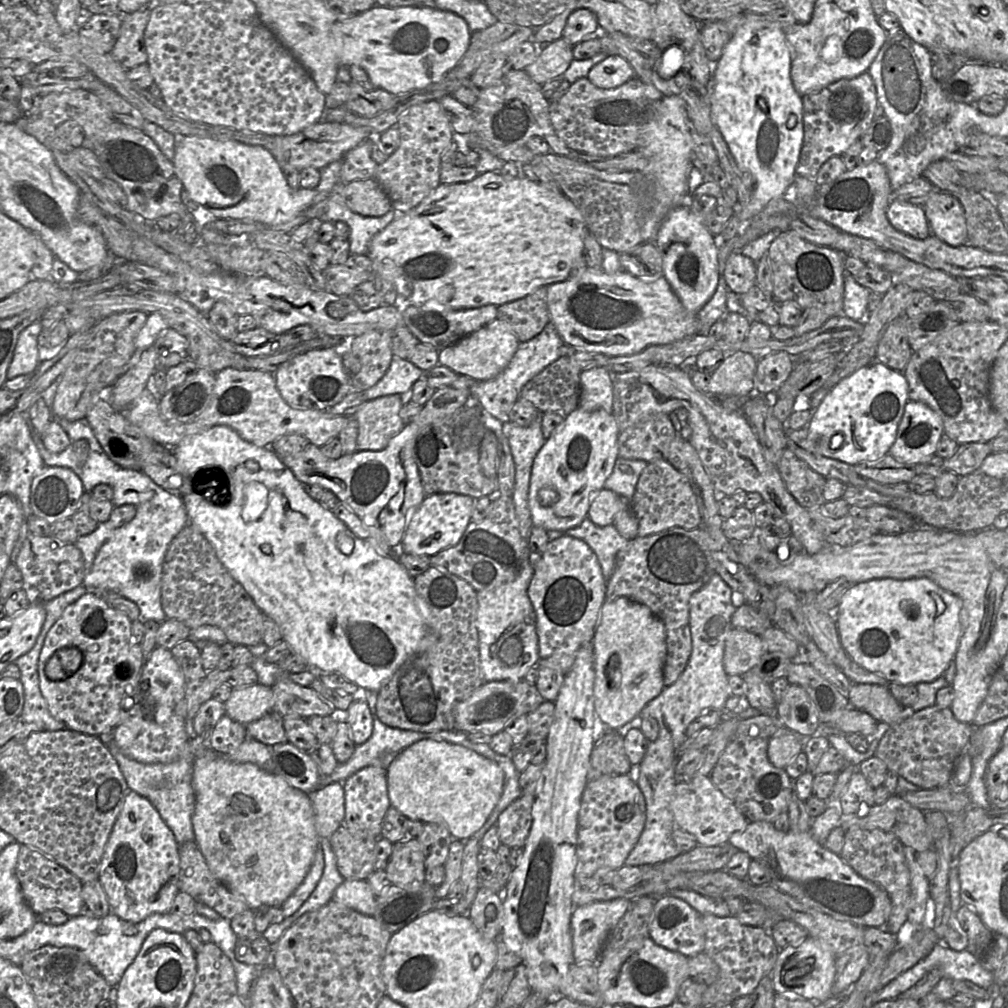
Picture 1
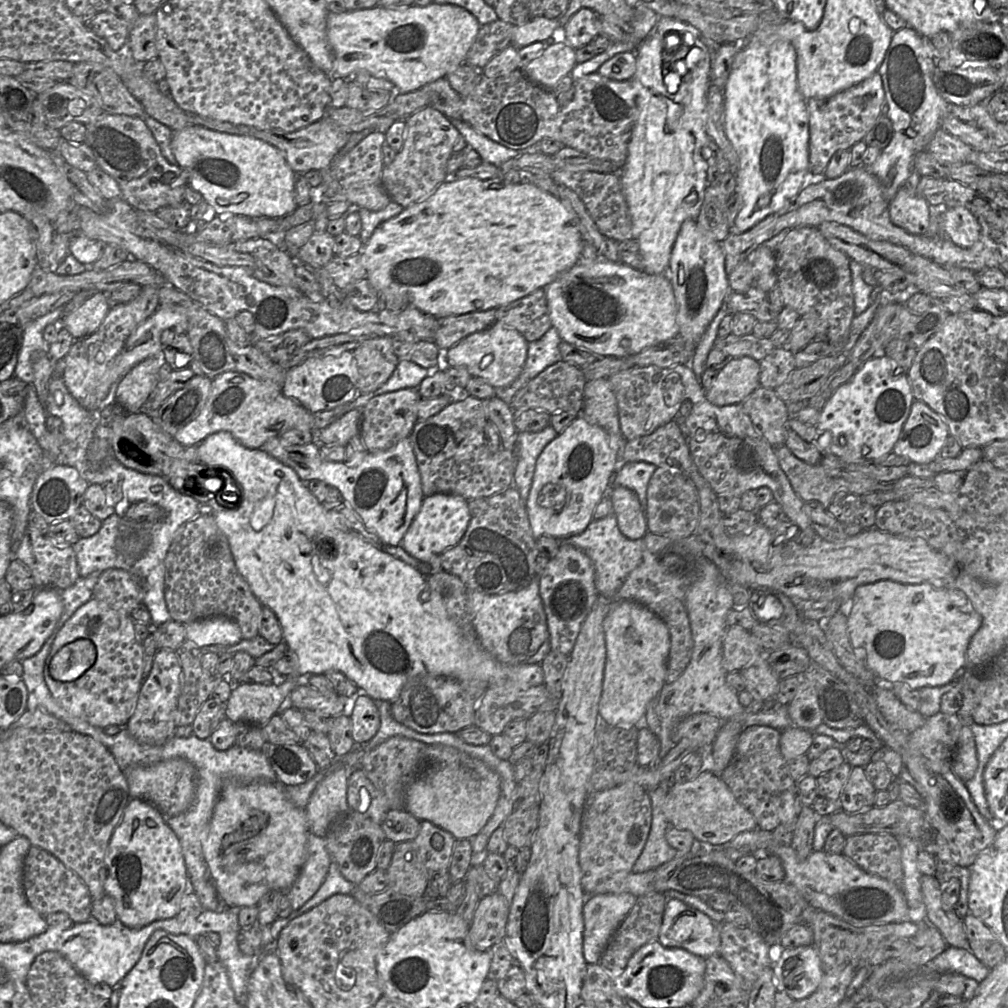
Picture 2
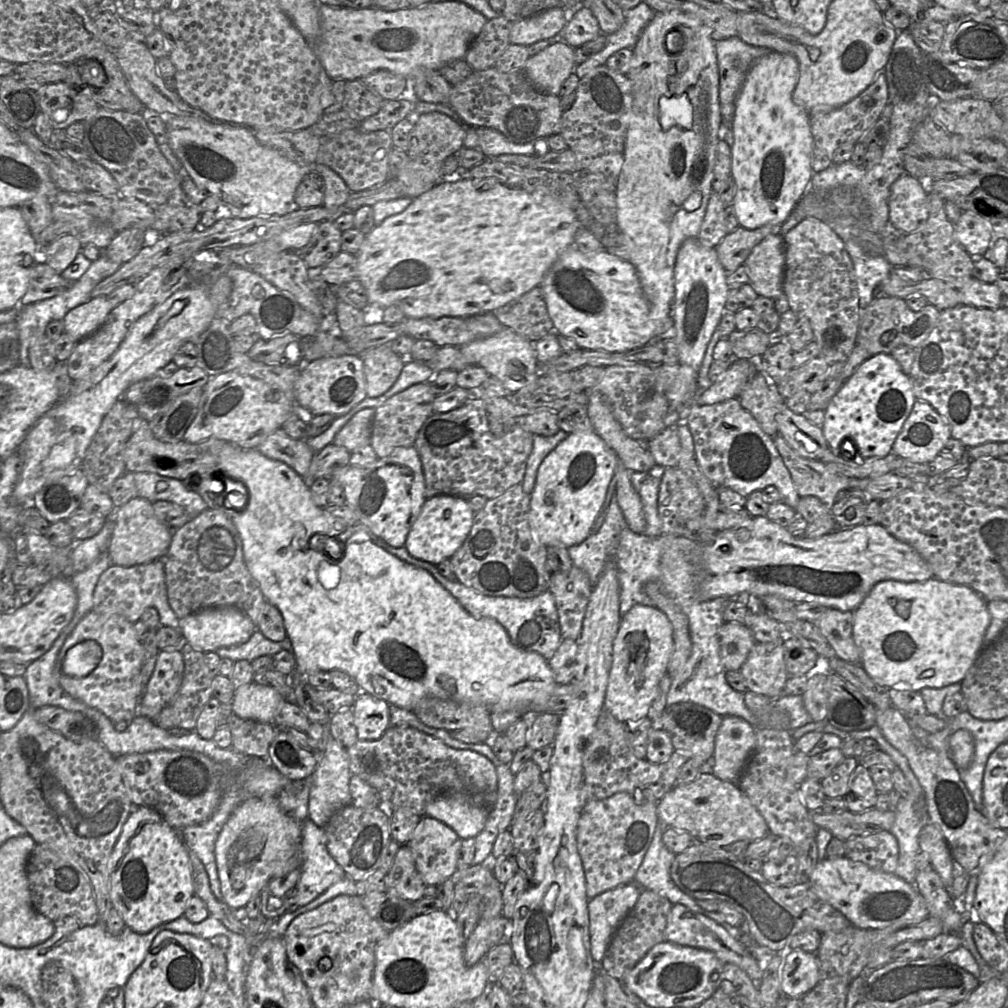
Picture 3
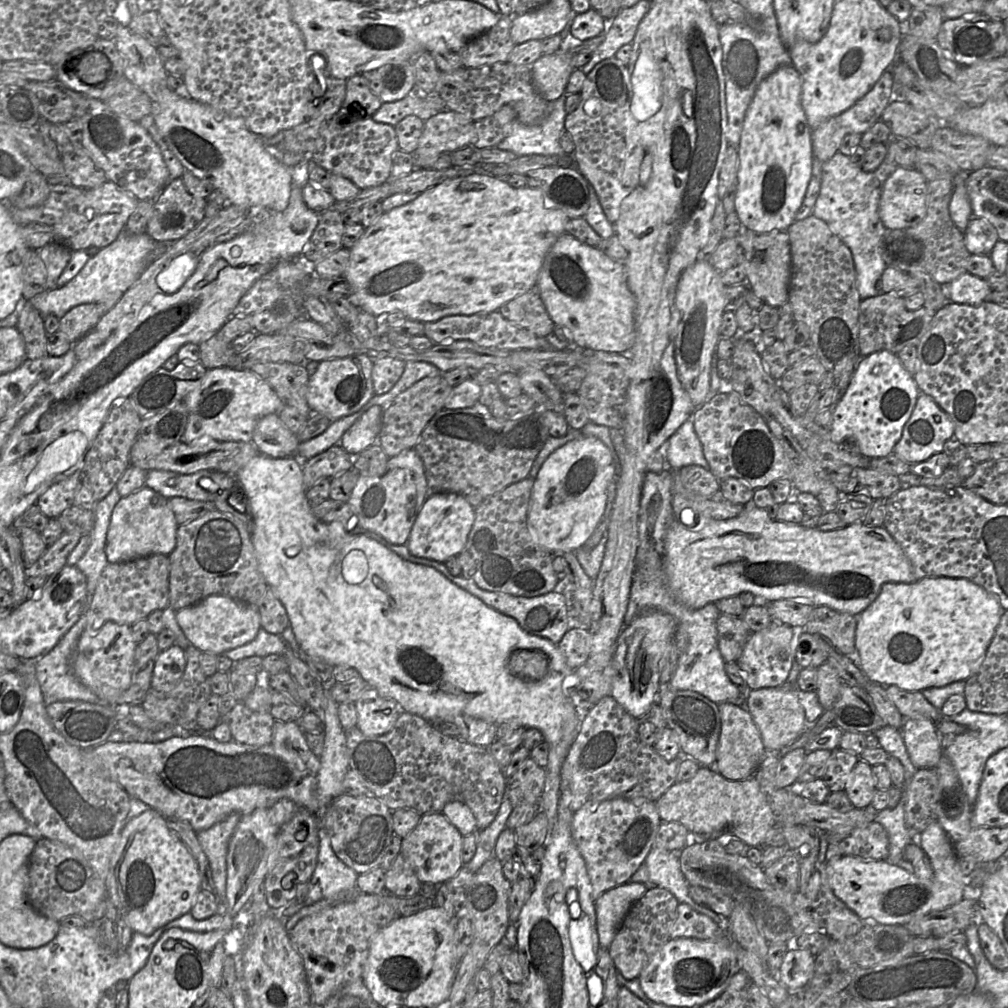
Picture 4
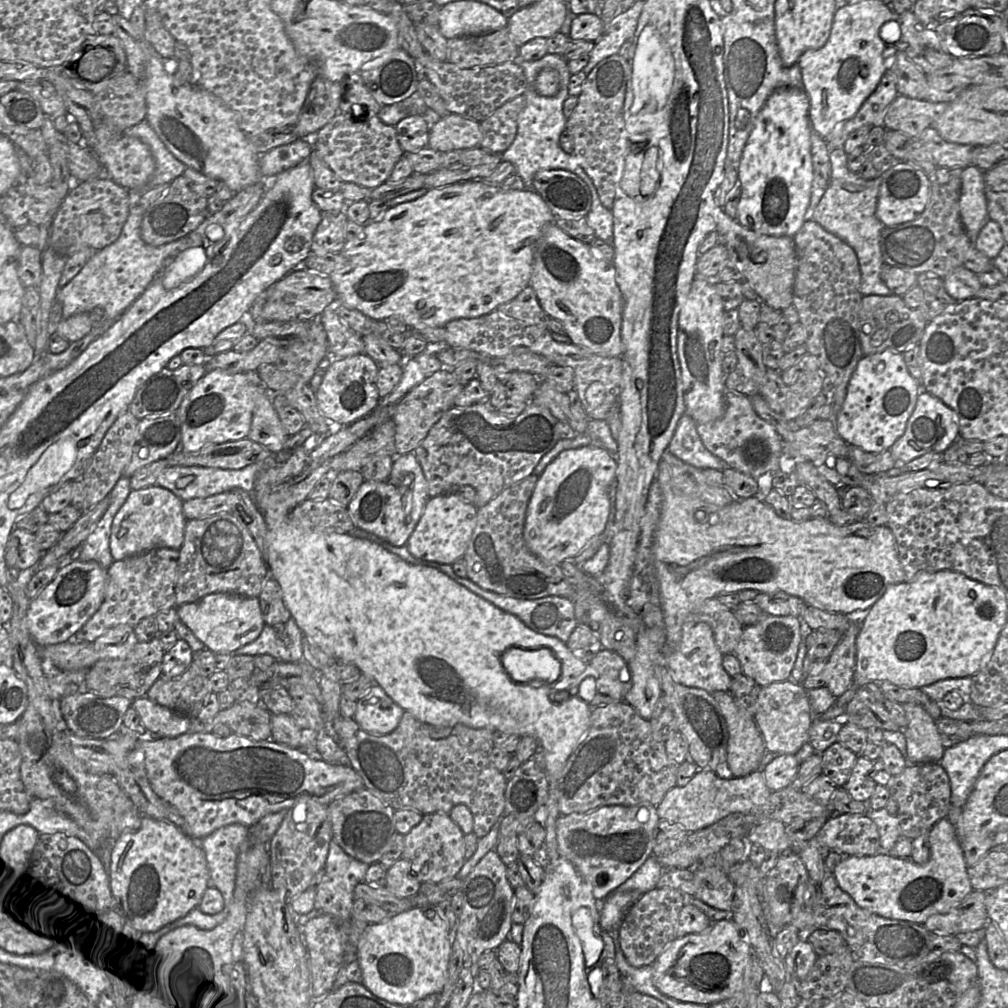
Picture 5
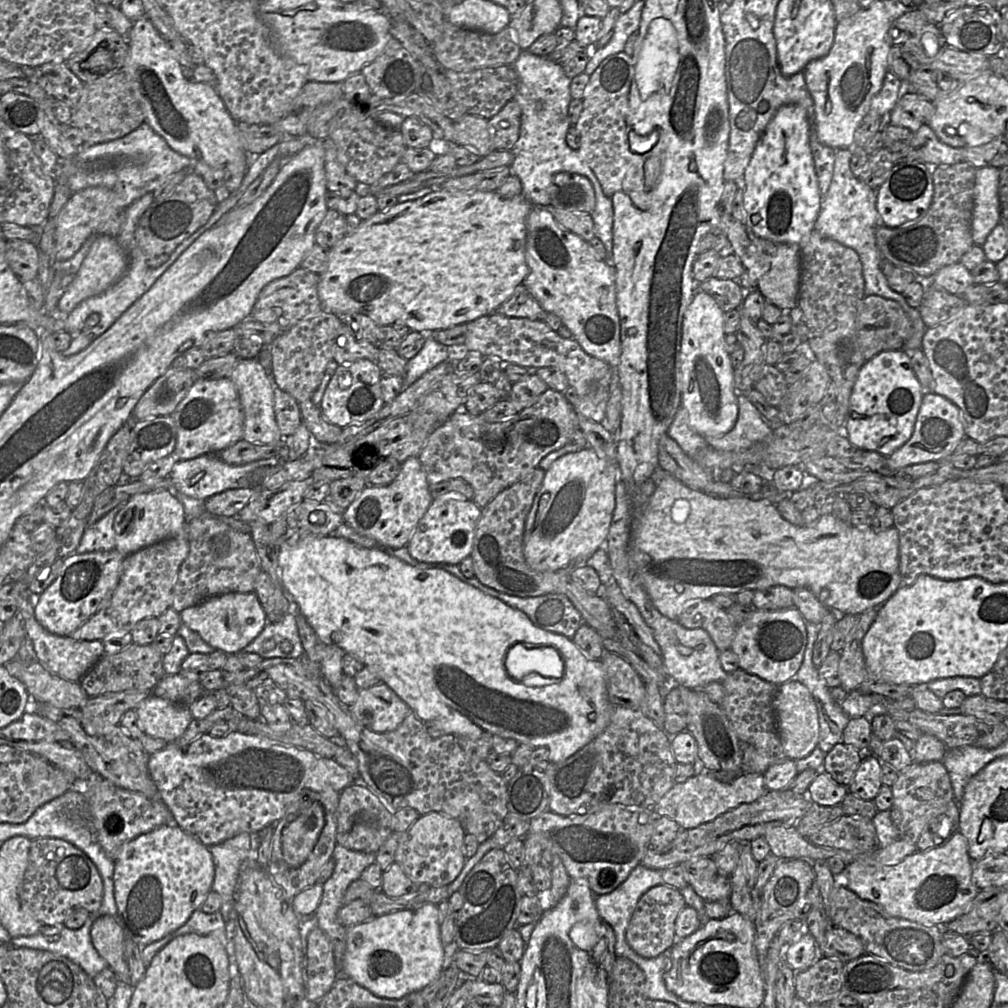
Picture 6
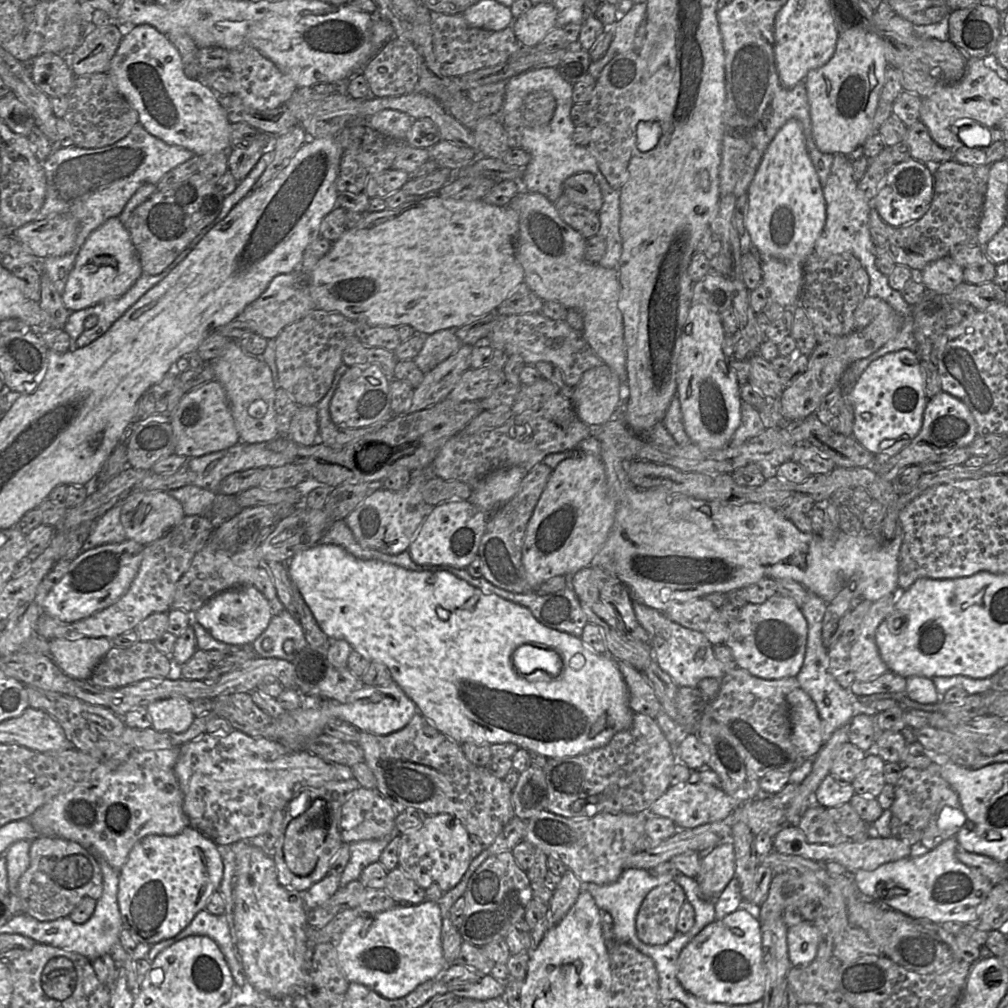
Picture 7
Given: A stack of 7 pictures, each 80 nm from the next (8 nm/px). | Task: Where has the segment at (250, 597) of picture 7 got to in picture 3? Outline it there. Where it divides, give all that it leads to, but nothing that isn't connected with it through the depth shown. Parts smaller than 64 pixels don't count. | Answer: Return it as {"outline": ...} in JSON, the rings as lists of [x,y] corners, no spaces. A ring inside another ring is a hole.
{"outline":[[[234,607],[206,608],[179,619],[184,642],[203,653],[248,641],[256,625]]]}

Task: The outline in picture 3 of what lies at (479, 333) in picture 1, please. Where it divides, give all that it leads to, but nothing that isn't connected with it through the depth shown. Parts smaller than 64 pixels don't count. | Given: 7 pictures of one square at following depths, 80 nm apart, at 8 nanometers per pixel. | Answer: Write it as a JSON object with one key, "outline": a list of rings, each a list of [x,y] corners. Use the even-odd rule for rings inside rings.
{"outline":[[[509,327],[491,336],[473,340],[459,348],[468,364],[484,368],[489,376],[497,378],[512,393],[533,383],[539,377],[539,365],[533,342]]]}

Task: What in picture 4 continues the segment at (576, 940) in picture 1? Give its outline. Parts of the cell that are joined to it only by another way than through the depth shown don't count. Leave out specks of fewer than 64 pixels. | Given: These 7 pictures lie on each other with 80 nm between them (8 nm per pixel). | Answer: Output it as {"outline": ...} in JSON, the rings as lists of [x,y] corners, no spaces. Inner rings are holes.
{"outline":[[[628,882],[606,891],[594,901],[601,948],[609,948],[625,915],[647,888],[642,883]]]}

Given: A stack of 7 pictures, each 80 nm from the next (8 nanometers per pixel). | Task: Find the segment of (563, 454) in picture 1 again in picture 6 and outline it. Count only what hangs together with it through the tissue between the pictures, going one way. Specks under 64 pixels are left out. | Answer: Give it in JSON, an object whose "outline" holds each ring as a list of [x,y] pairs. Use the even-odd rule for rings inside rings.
{"outline":[[[590,447],[565,454],[545,471],[542,485],[527,515],[523,551],[528,565],[537,571],[558,571],[577,558],[589,558],[605,545],[615,510],[615,488],[618,482],[617,463],[601,458]]]}

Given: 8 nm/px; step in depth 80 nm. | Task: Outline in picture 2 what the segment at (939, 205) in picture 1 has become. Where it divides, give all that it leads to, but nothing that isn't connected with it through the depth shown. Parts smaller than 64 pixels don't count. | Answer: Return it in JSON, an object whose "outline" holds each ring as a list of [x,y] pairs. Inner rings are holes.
{"outline":[[[943,207],[942,230],[954,244],[971,248],[982,239],[982,226],[966,207]]]}

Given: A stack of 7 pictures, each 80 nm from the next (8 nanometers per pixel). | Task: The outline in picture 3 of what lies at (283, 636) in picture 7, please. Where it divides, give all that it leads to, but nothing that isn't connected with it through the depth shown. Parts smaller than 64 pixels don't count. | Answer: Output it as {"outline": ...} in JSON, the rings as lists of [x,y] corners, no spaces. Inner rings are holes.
{"outline":[[[255,630],[247,642],[219,648],[215,653],[221,658],[229,658],[232,661],[252,661],[260,656],[273,656],[281,650],[293,652],[291,640],[286,637],[282,642],[275,642],[266,638],[259,630]]]}

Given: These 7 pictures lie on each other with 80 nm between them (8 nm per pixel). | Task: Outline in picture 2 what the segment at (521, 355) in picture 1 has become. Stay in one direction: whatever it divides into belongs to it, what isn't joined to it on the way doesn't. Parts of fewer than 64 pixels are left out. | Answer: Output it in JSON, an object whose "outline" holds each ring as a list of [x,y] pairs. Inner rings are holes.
{"outline":[[[551,326],[541,338],[529,342],[527,358],[520,375],[510,385],[496,388],[495,397],[510,405],[517,391],[531,379],[547,367],[563,360],[560,352],[561,341],[558,331]]]}

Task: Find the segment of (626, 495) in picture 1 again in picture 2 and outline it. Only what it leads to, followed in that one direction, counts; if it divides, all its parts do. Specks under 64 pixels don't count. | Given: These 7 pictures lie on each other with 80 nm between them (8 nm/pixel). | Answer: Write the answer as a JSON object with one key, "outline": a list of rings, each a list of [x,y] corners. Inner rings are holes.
{"outline":[[[627,462],[618,466],[613,475],[611,486],[624,486],[636,493],[645,510],[647,504],[647,488],[657,466],[648,462]]]}

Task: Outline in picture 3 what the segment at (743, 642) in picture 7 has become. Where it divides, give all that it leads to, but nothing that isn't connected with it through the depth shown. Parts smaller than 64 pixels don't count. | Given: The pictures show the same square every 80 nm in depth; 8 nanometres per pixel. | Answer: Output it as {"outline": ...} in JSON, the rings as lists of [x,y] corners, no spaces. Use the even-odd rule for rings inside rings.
{"outline":[[[784,639],[759,643],[751,649],[740,668],[748,691],[777,698],[782,695],[790,677],[784,661]]]}

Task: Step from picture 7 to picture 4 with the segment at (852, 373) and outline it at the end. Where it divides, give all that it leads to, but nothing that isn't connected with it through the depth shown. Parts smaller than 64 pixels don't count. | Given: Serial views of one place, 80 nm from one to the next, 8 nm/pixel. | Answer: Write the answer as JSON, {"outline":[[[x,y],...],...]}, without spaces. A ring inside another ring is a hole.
{"outline":[[[889,148],[885,159],[873,172],[864,172],[860,166],[851,162],[849,156],[839,151],[823,163],[821,188],[812,214],[823,220],[832,233],[850,249],[861,300],[883,293],[879,288],[880,279],[887,268],[884,240],[888,230],[881,221],[879,204],[884,183],[897,167]]]}

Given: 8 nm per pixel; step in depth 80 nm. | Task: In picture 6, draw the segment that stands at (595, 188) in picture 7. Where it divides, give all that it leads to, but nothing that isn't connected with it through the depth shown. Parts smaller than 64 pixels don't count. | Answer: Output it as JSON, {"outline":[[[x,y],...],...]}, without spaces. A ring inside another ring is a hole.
{"outline":[[[558,172],[549,187],[550,209],[591,214],[596,205],[590,180],[576,173]]]}

